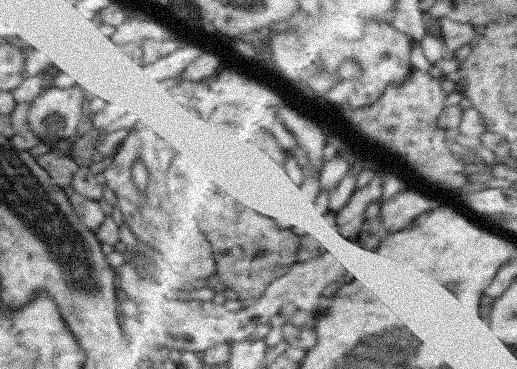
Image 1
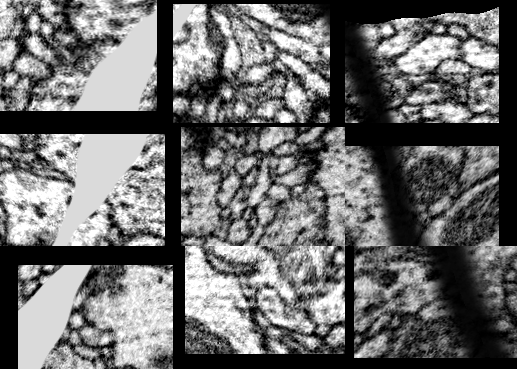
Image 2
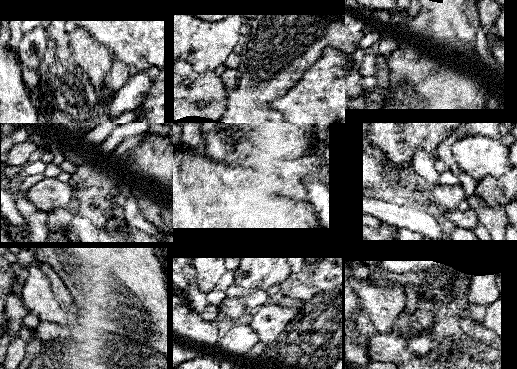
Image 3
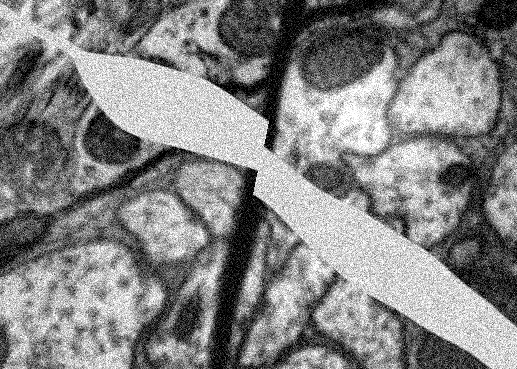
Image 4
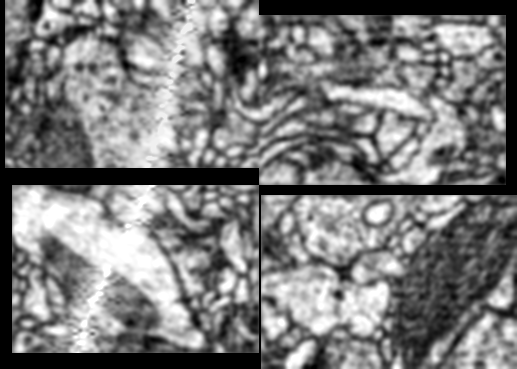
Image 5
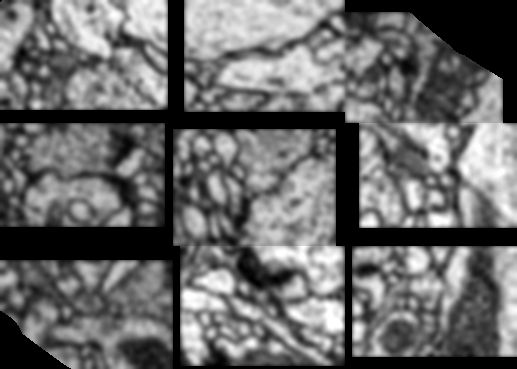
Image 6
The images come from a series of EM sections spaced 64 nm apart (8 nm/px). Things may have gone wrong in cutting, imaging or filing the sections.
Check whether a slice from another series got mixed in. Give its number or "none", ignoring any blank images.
4

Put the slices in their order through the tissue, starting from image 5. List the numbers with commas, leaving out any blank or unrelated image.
5, 3, 1, 6, 2

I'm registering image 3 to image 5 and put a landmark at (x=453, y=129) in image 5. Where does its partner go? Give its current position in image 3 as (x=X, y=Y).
(x=261, y=266)

